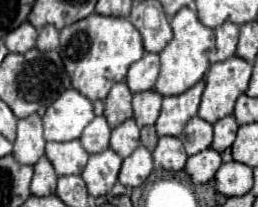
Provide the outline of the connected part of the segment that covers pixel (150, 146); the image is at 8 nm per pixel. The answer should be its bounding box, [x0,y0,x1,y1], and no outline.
[140,125,158,151]

